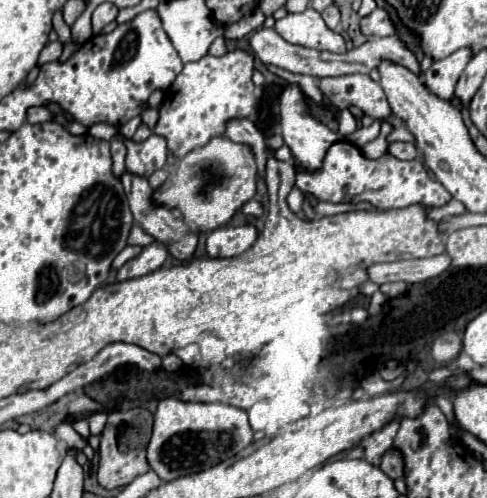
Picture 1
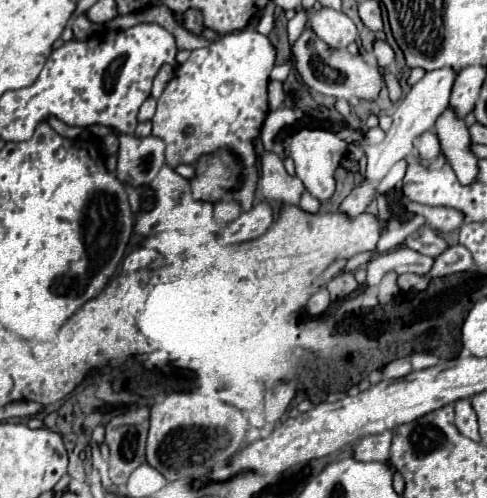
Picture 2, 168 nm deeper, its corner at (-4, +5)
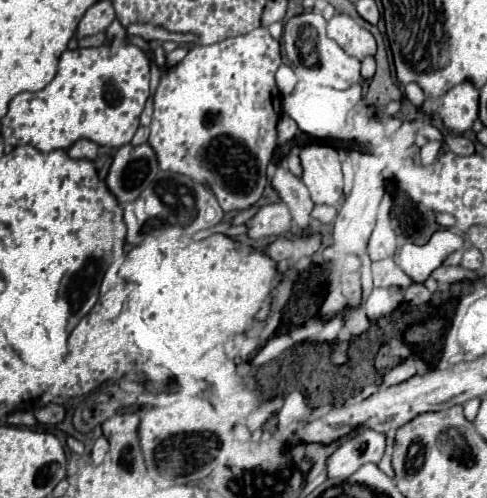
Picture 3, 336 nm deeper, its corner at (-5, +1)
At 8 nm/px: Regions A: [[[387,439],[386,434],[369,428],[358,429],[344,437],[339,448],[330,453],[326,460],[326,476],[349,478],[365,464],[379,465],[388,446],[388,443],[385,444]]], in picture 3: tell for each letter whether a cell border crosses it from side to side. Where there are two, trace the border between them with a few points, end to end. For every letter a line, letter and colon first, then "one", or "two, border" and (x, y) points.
A: one

